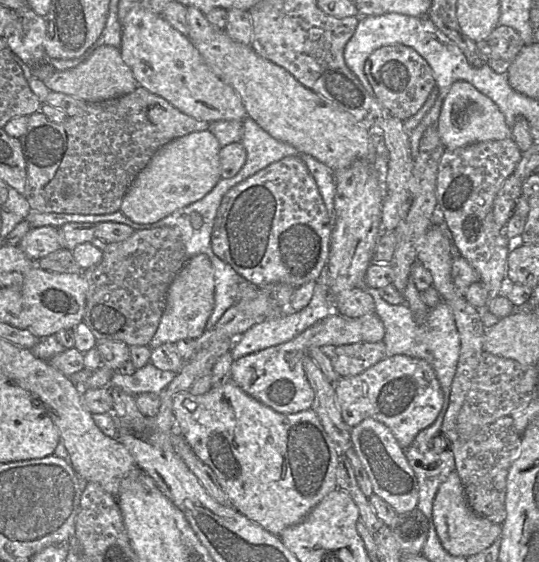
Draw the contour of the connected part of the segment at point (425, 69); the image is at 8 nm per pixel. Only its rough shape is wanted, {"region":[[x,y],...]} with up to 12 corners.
{"region":[[414,49],[374,51],[364,72],[378,102],[403,122],[436,89]]}

